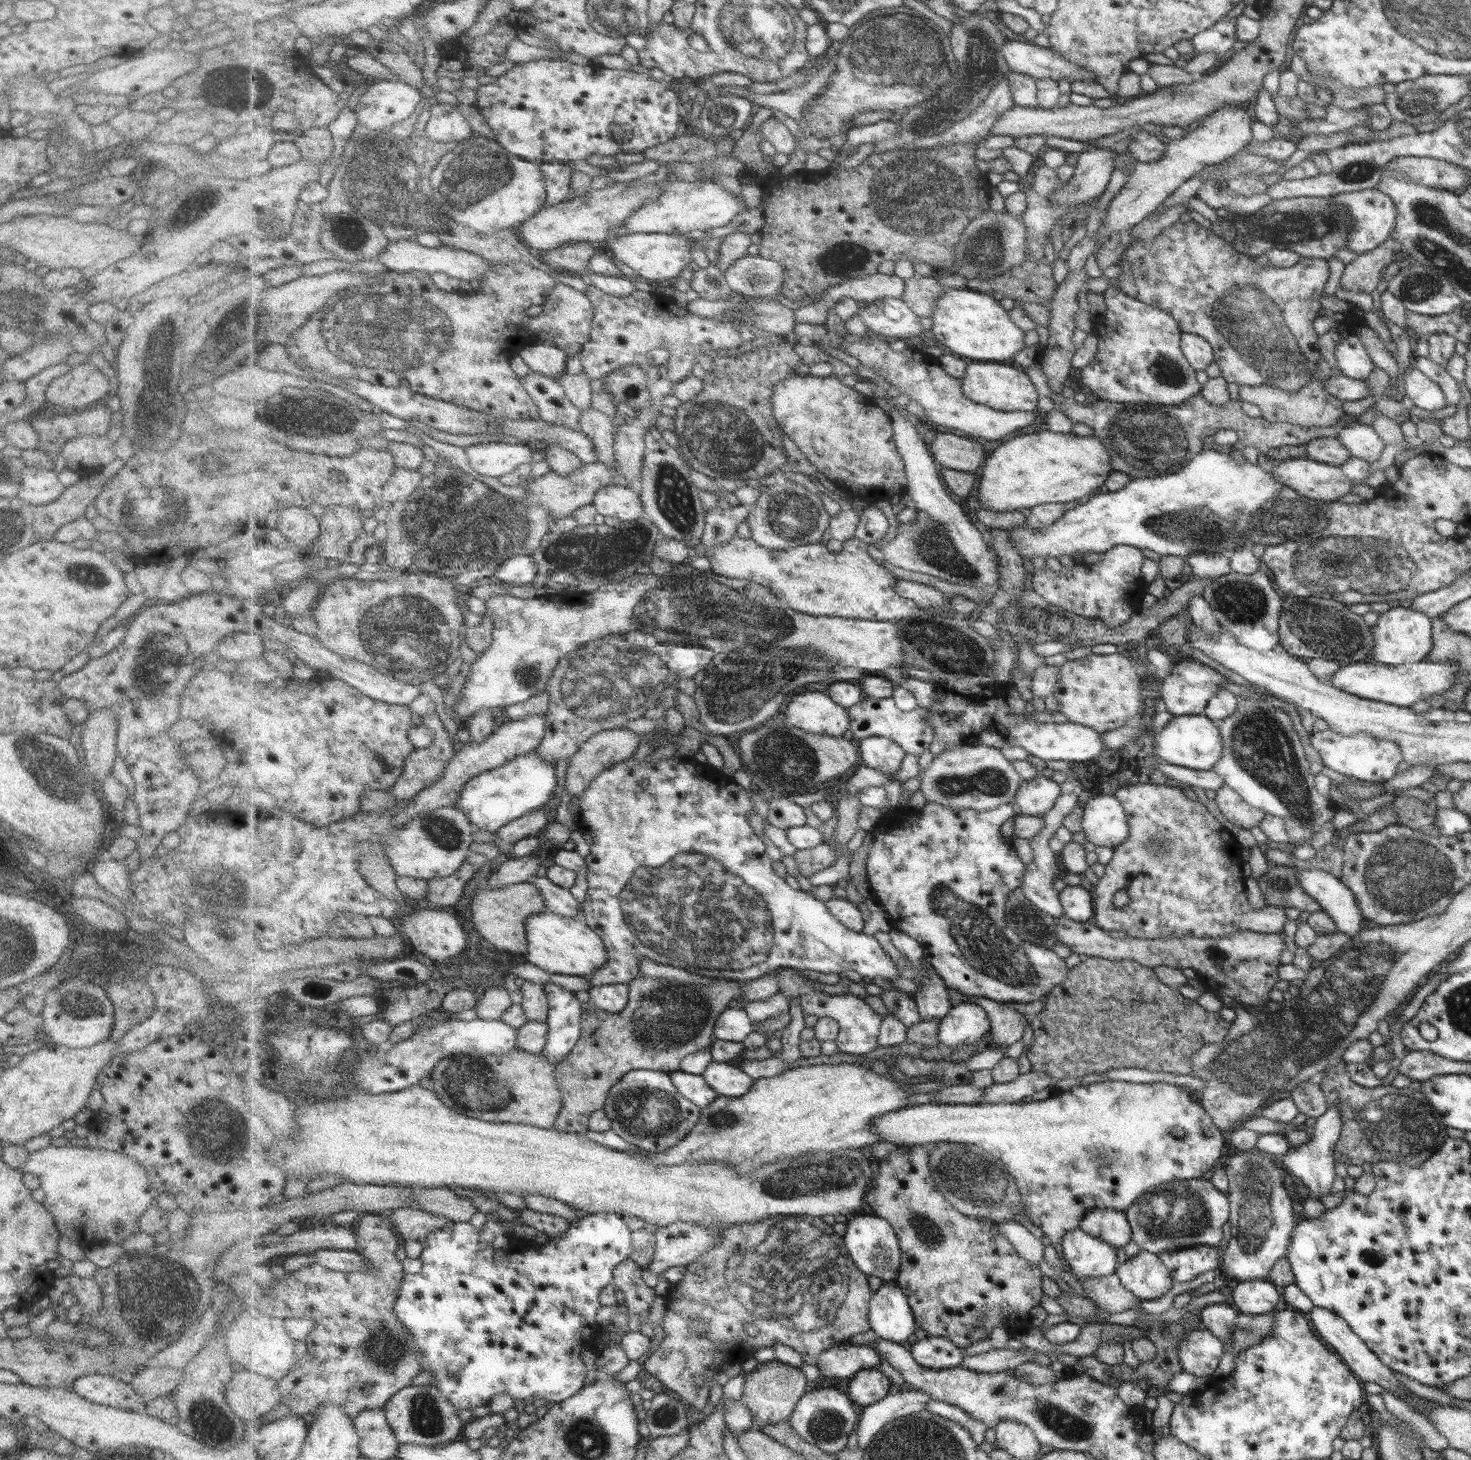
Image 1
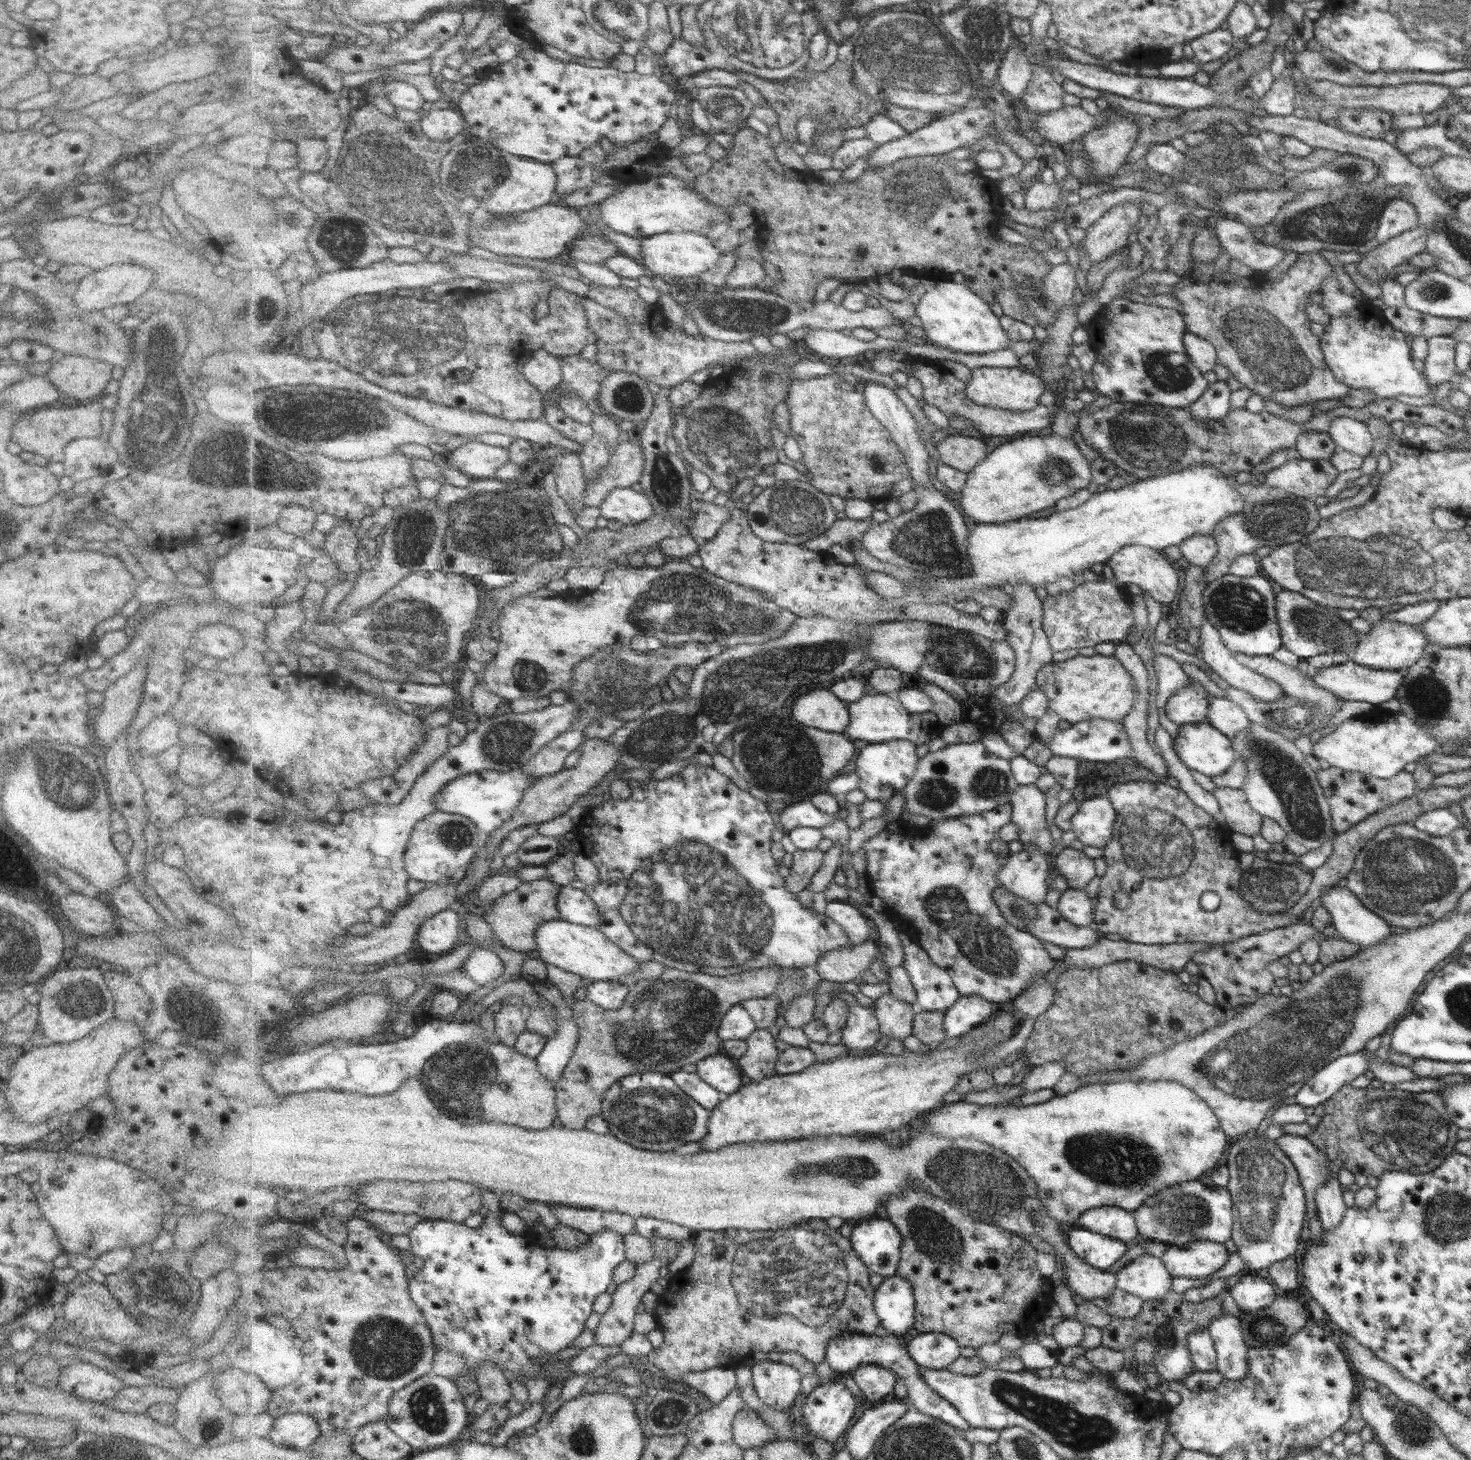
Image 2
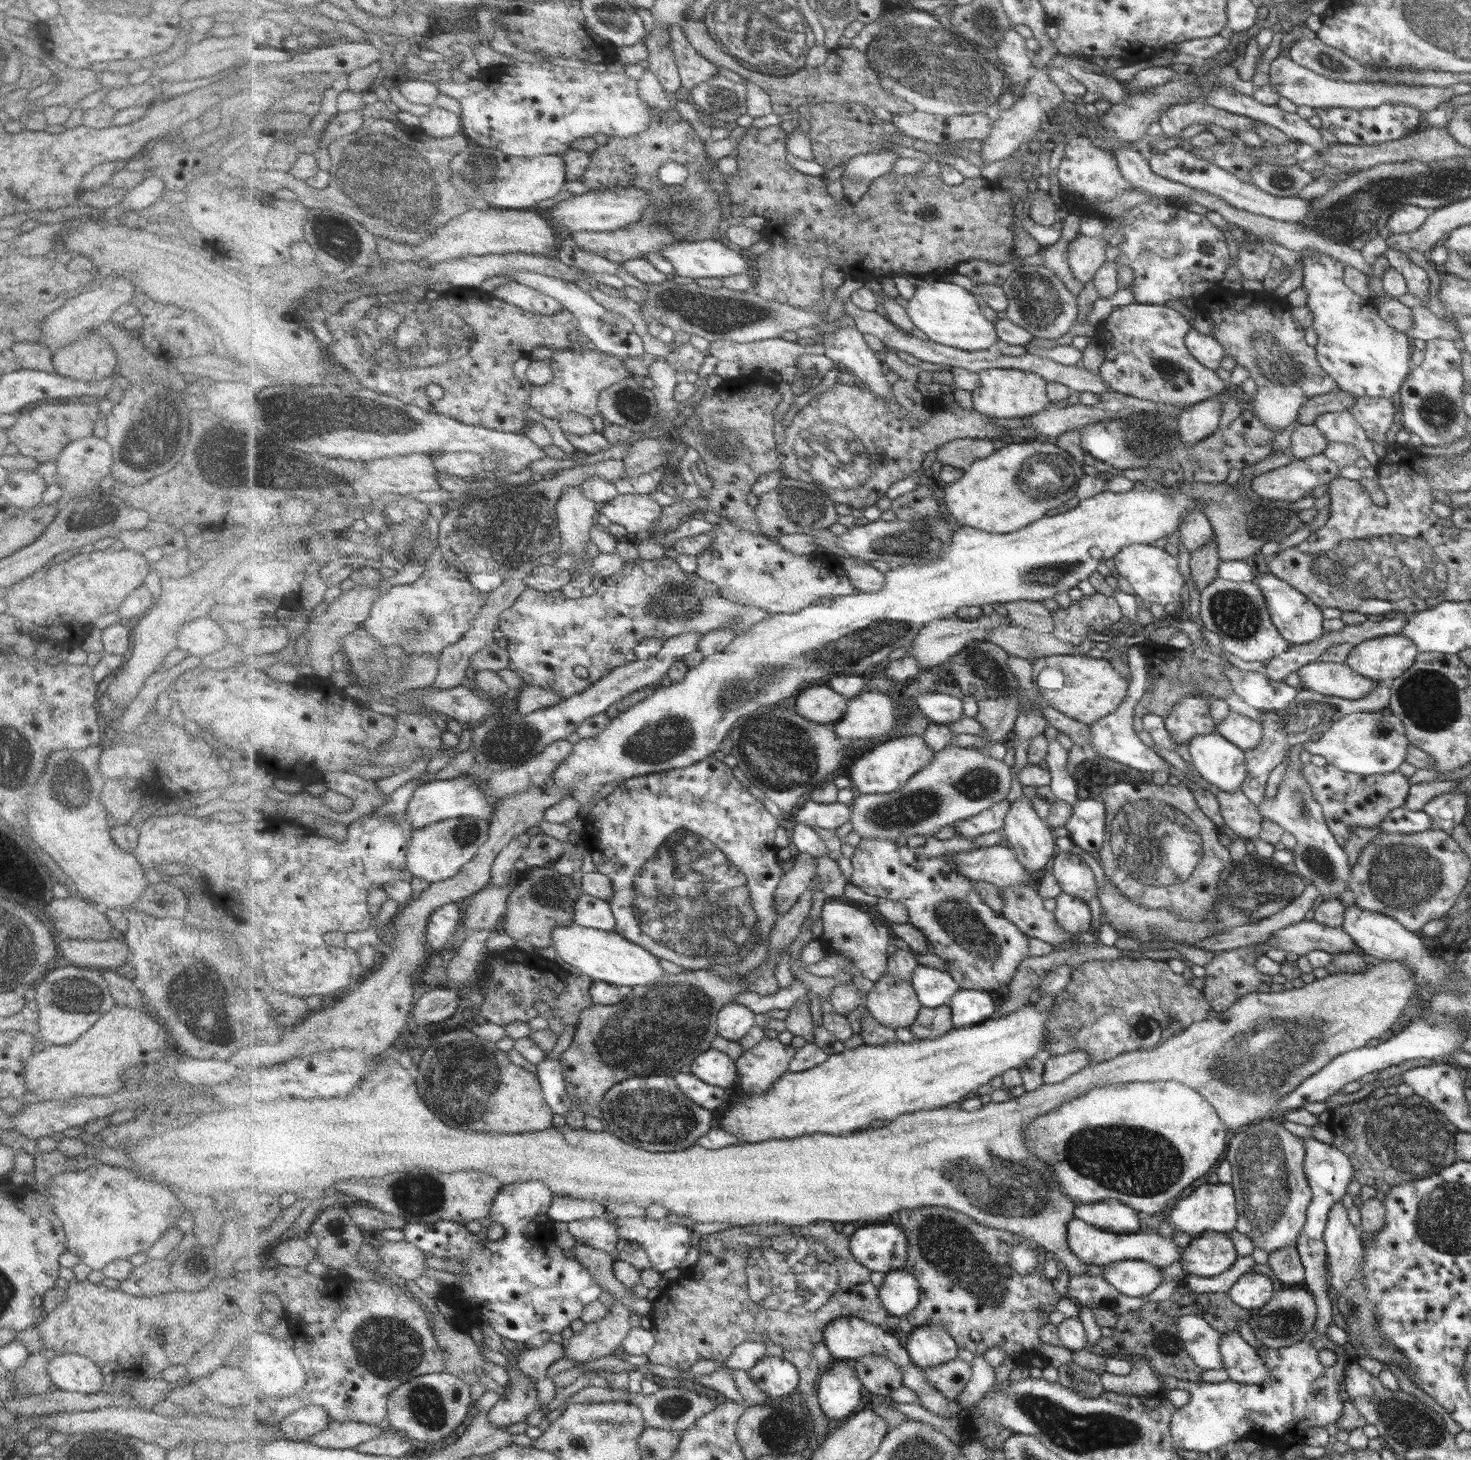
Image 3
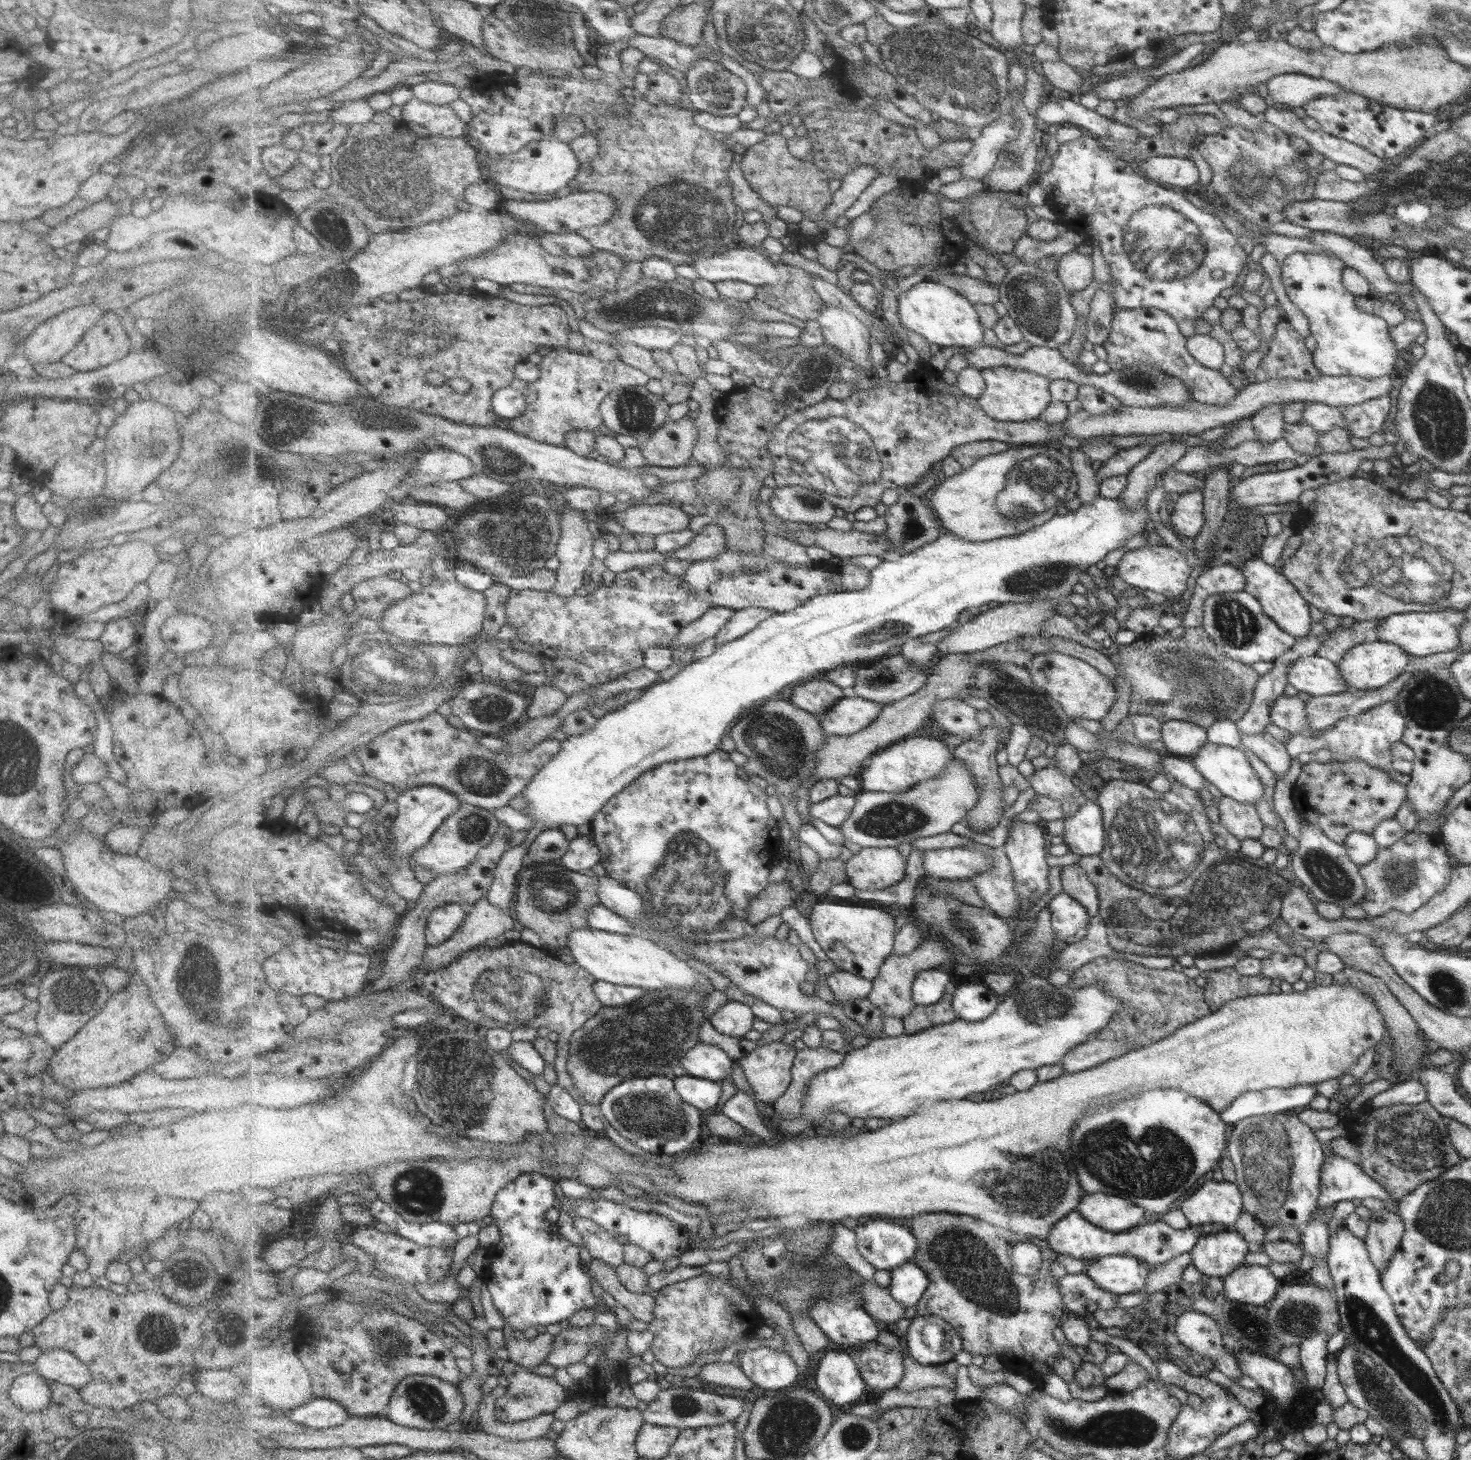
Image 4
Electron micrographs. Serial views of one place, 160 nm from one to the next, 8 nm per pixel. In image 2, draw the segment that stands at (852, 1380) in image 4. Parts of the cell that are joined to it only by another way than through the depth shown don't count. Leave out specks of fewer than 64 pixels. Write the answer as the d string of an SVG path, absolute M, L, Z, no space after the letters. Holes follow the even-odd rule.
M844 1382L819 1385L808 1396L802 1410L803 1418L805 1418L813 1438L823 1438L832 1443L838 1442L846 1436L846 1433L853 1426L852 1422L858 1414L858 1398L854 1396L854 1392Z

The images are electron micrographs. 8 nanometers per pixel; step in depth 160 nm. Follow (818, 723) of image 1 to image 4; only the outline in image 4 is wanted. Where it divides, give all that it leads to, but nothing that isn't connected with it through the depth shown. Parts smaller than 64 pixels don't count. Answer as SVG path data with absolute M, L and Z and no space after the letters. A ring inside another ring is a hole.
M826 677L794 687L793 703L815 715L832 710L846 696L843 688Z

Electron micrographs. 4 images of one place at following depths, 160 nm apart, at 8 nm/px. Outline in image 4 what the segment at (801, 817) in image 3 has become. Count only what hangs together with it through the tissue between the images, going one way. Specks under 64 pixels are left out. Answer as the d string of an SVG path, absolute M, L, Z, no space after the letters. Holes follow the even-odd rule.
M840 794L824 800L824 802L813 804L811 812L813 817L840 829L852 819L856 804L858 804L858 795L844 796Z

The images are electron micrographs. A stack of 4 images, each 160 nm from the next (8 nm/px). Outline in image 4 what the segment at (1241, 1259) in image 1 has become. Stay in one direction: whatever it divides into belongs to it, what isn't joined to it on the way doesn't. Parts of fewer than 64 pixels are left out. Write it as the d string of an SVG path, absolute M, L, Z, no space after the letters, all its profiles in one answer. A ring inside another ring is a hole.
M1281 1113L1266 1114L1246 1118L1233 1125L1228 1139L1226 1156L1233 1162L1237 1176L1236 1184L1243 1195L1243 1211L1254 1217L1264 1229L1277 1226L1298 1226L1301 1229L1308 1226L1310 1215L1319 1206L1319 1196L1322 1189L1320 1167L1325 1159L1324 1144L1314 1136L1314 1130L1298 1116Z

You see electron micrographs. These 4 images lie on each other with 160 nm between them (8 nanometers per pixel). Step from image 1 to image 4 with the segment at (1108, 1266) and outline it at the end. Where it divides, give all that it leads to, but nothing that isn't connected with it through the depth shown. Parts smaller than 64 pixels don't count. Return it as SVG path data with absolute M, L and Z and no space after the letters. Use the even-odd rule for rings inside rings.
M1074 1210L1074 1212L1068 1214L1068 1217L1064 1217L1062 1221L1052 1227L1049 1243L1051 1250L1056 1251L1058 1255L1070 1256L1073 1259L1086 1262L1103 1257L1132 1255L1139 1261L1154 1264L1154 1267L1157 1267L1159 1264L1164 1264L1168 1260L1176 1258L1176 1256L1190 1253L1200 1237L1198 1227L1195 1227L1195 1229L1174 1230L1161 1220L1152 1222L1152 1224L1147 1220L1144 1224L1130 1231L1112 1233L1088 1222L1079 1214L1078 1210Z

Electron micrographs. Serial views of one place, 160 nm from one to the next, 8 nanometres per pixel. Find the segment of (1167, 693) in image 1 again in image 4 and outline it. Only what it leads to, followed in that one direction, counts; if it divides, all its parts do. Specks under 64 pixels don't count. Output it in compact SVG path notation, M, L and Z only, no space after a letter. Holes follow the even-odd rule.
M1172 719L1162 726L1162 742L1170 755L1190 759L1207 745L1207 730L1198 724Z

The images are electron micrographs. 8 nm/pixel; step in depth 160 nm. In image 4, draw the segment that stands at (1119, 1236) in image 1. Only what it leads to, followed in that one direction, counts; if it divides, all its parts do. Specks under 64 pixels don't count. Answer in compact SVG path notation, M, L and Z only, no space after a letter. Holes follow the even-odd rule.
M1102 1192L1085 1194L1078 1212L1088 1222L1112 1233L1130 1231L1149 1219L1149 1216L1144 1216L1146 1211L1143 1208L1129 1202L1128 1199Z

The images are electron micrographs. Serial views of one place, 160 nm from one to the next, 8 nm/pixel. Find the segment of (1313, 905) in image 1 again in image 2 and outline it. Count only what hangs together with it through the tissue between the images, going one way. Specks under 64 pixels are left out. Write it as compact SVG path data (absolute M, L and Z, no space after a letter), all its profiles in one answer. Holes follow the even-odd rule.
M1256 858L1252 867L1244 870L1240 896L1246 899L1256 910L1268 913L1284 913L1290 910L1307 894L1312 883L1312 873L1301 866L1288 863L1276 863Z

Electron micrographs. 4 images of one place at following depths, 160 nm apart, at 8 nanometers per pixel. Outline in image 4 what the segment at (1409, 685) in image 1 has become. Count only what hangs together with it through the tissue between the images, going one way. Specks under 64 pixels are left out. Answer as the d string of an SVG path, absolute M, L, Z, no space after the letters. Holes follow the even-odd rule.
M1317 654L1295 660L1290 665L1288 678L1289 684L1310 696L1340 694L1350 690L1338 664Z

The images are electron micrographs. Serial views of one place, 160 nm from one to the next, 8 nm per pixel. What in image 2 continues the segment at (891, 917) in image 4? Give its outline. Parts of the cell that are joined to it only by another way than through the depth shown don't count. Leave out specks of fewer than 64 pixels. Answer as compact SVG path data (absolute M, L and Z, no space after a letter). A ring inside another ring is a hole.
M832 901L828 904L826 913L830 918L839 922L851 936L856 945L877 940L876 927L856 906L846 901Z

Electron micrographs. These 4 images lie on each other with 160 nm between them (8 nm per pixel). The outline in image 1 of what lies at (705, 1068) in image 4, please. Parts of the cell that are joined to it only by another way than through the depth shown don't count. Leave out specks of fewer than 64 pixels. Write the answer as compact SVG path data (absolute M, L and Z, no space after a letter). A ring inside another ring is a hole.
M713 1062L703 1075L714 1090L732 1098L750 1094L758 1081L734 1062Z

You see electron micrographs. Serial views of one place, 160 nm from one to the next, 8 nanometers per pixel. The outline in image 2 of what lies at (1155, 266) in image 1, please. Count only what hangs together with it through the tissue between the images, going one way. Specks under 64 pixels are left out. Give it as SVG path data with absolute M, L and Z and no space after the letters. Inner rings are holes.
M1302 253L1296 262L1280 276L1278 282L1258 284L1251 277L1242 278L1233 274L1230 269L1220 272L1215 262L1201 264L1193 260L1190 262L1188 274L1174 286L1171 294L1180 303L1180 315L1184 316L1187 333L1198 335L1206 339L1218 351L1218 364L1229 370L1229 376L1244 384L1253 394L1265 400L1274 400L1285 407L1300 406L1302 404L1317 403L1319 400L1342 399L1351 392L1346 384L1340 382L1324 362L1320 350L1318 336L1310 332L1310 320L1306 316L1308 296L1318 292L1324 281L1332 275L1332 266L1320 253Z

